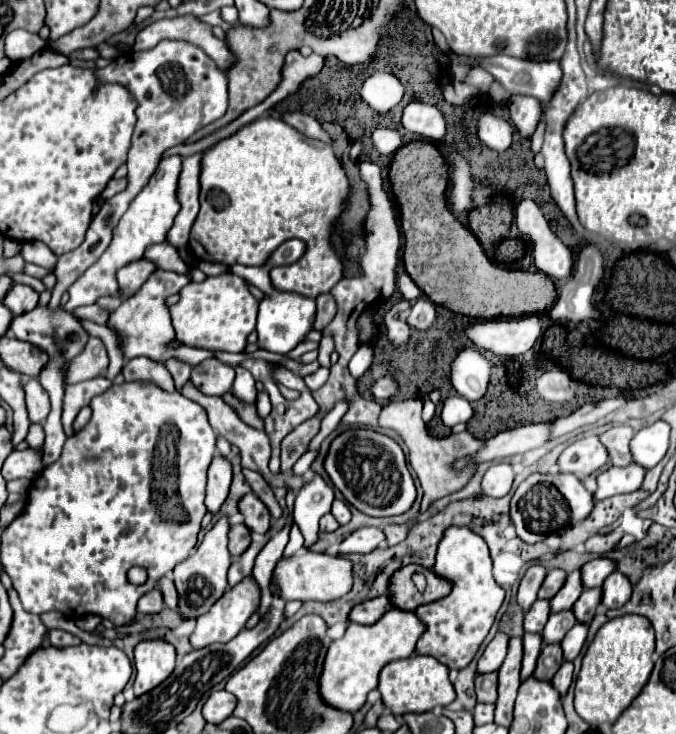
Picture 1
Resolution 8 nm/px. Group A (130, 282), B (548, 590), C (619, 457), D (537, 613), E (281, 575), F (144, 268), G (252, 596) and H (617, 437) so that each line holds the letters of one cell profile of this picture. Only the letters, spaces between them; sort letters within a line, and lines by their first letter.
A F
B
C H
D
E
G

